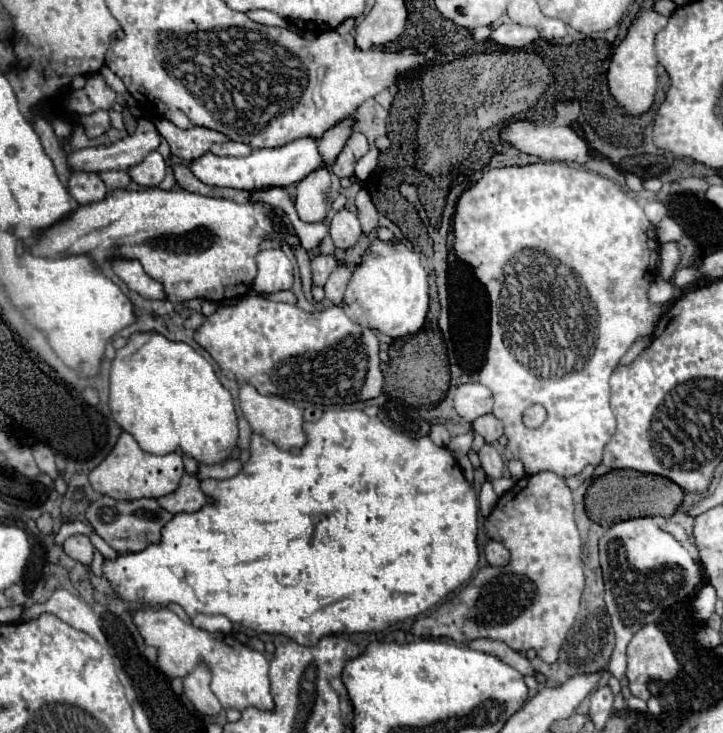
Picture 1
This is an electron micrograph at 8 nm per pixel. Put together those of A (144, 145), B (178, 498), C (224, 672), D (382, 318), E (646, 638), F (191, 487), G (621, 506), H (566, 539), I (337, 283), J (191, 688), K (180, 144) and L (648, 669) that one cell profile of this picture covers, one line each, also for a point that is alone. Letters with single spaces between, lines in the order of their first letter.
A
B F
C
D
E L
G
H
I
J
K

